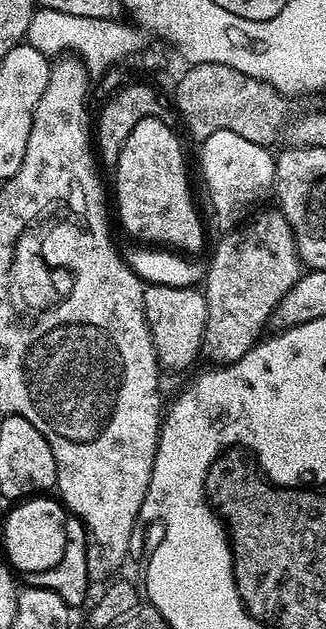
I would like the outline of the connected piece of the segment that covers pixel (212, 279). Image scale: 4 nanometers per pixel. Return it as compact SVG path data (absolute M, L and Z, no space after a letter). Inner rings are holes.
M277 210L262 212L259 216L251 215L245 222L239 223L233 231L227 231L214 248L208 259L206 277L204 279L204 295L206 298L206 321L202 338L201 355L210 359L214 366L236 362L254 347L263 335L263 328L269 323L270 316L276 306L296 286L296 282L304 275L304 265L298 258L292 234L284 214Z

